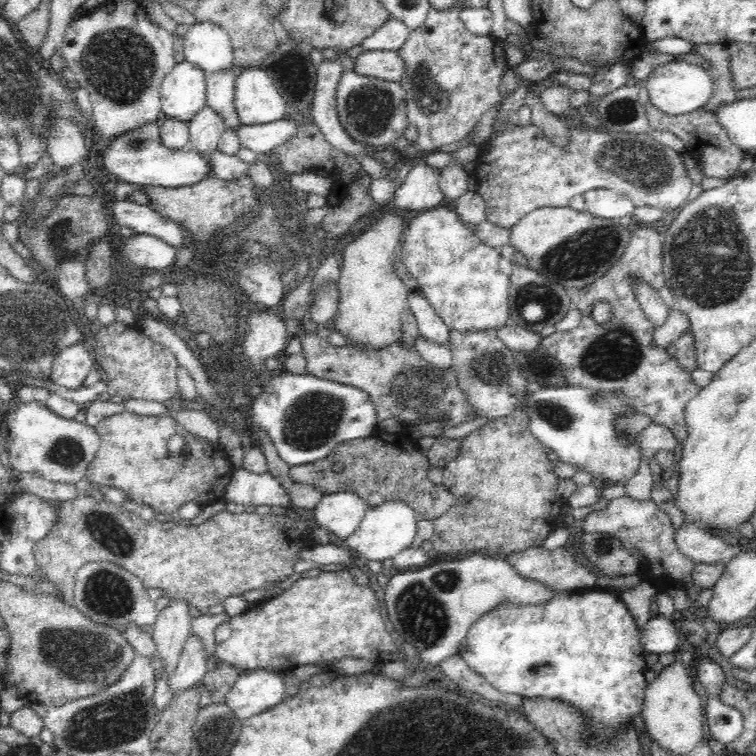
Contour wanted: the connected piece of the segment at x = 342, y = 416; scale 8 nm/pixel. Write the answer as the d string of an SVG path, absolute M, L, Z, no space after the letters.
M281 372L263 385L262 392L250 404L247 420L270 437L289 467L326 458L336 444L366 438L378 424L376 403L361 387L288 372Z

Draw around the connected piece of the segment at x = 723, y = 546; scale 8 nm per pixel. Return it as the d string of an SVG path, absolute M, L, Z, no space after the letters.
M694 526L678 528L674 536L678 551L690 558L695 564L724 564L728 566L740 546L736 542L728 542L711 537Z

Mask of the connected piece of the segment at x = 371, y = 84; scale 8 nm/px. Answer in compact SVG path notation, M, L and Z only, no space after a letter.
M345 70L337 89L337 114L342 127L354 140L365 142L375 150L395 147L404 141L402 136L409 124L406 96L399 82L369 78Z

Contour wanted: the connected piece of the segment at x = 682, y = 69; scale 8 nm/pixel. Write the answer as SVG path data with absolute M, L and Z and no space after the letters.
M670 61L658 66L648 80L644 82L648 89L649 100L655 108L670 116L689 114L703 108L712 97L713 81L702 66L695 66L688 62Z

